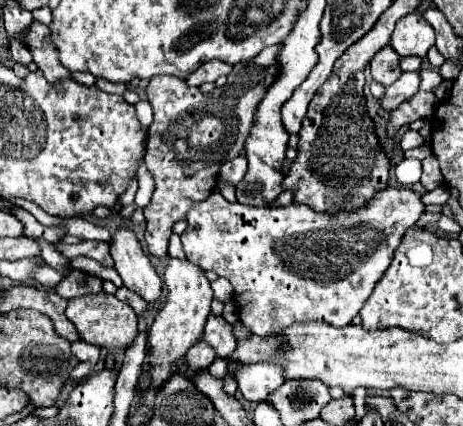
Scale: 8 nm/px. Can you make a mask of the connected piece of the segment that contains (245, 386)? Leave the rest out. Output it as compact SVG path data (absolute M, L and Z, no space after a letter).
M256 362L256 364L242 364L242 368L236 372L238 390L248 402L262 402L268 394L272 394L278 386L286 382L284 370L278 364L268 362Z

